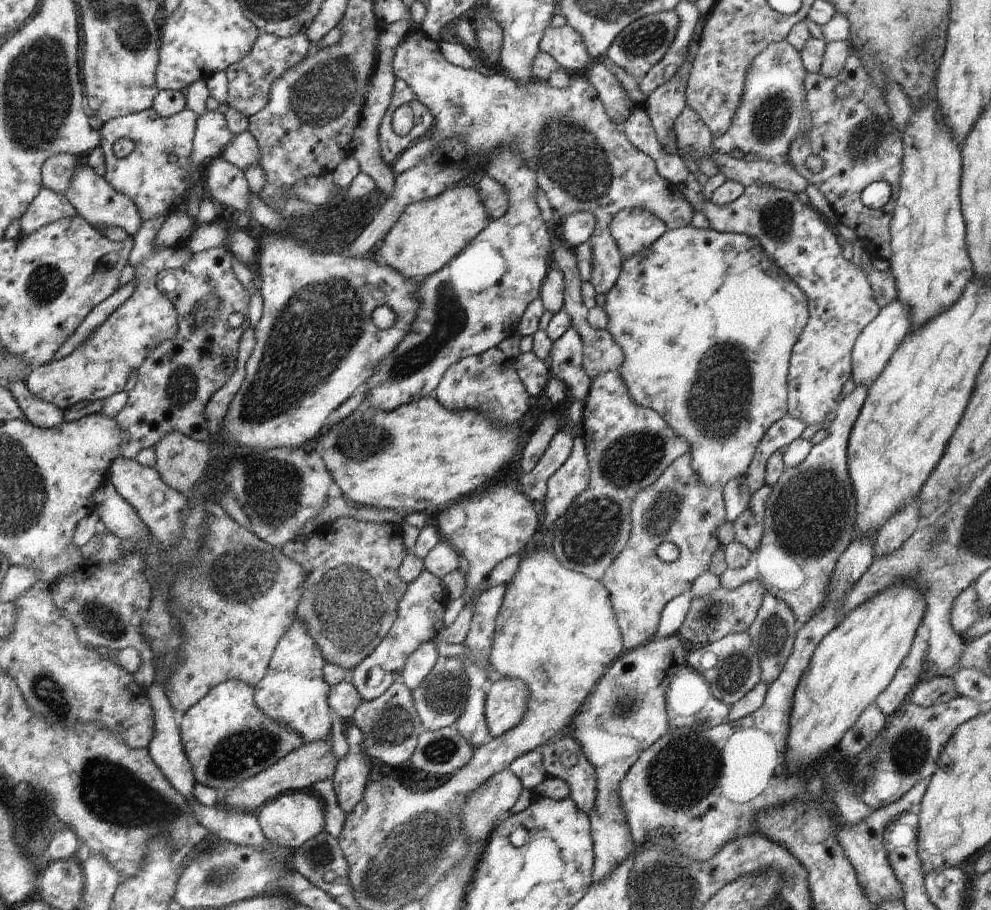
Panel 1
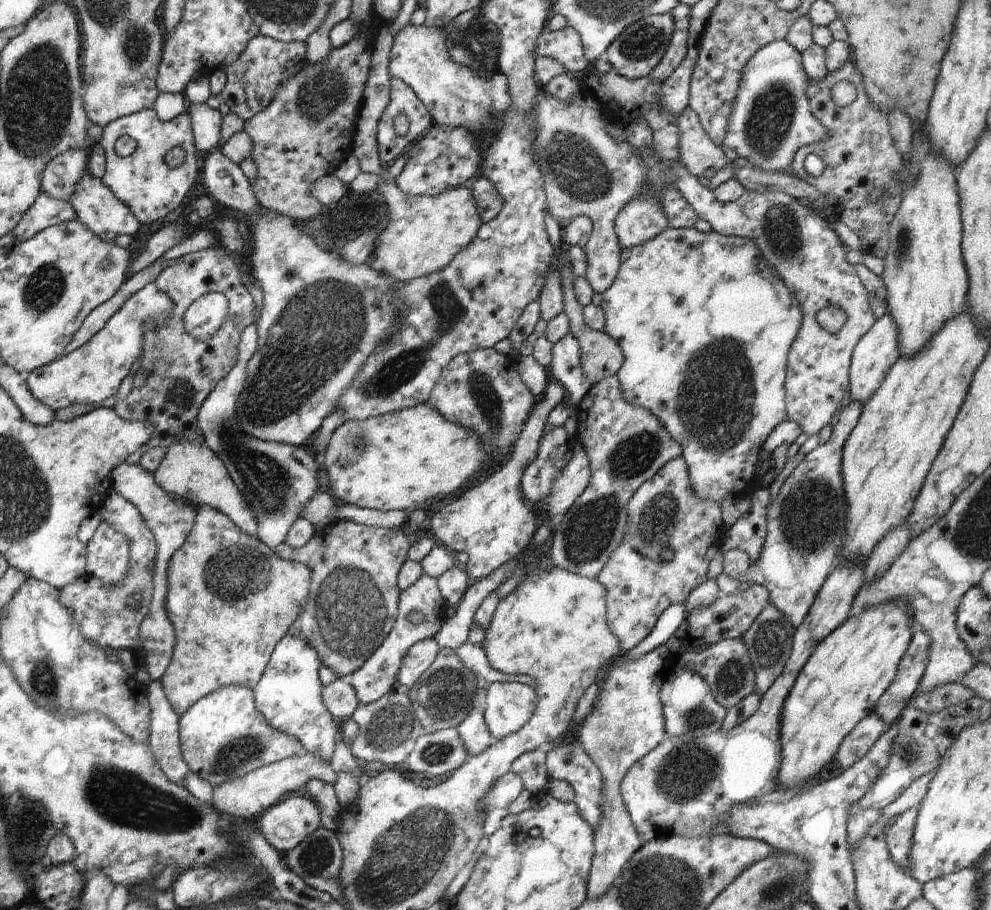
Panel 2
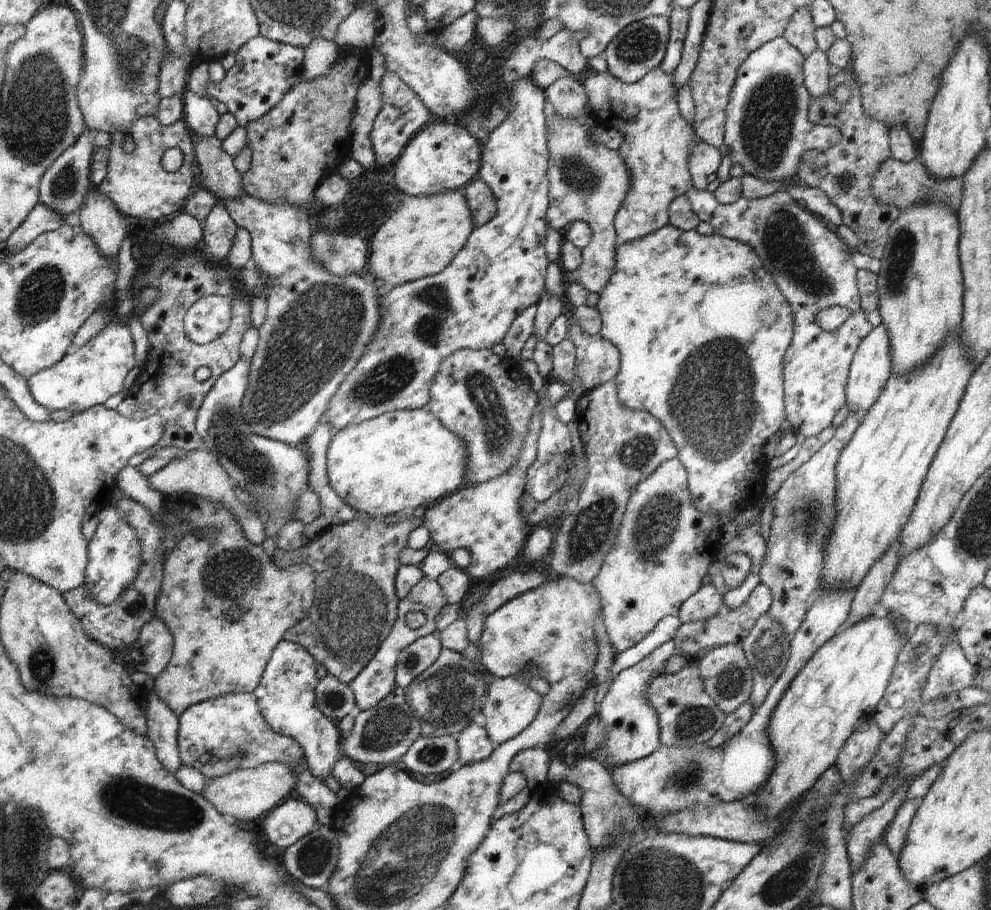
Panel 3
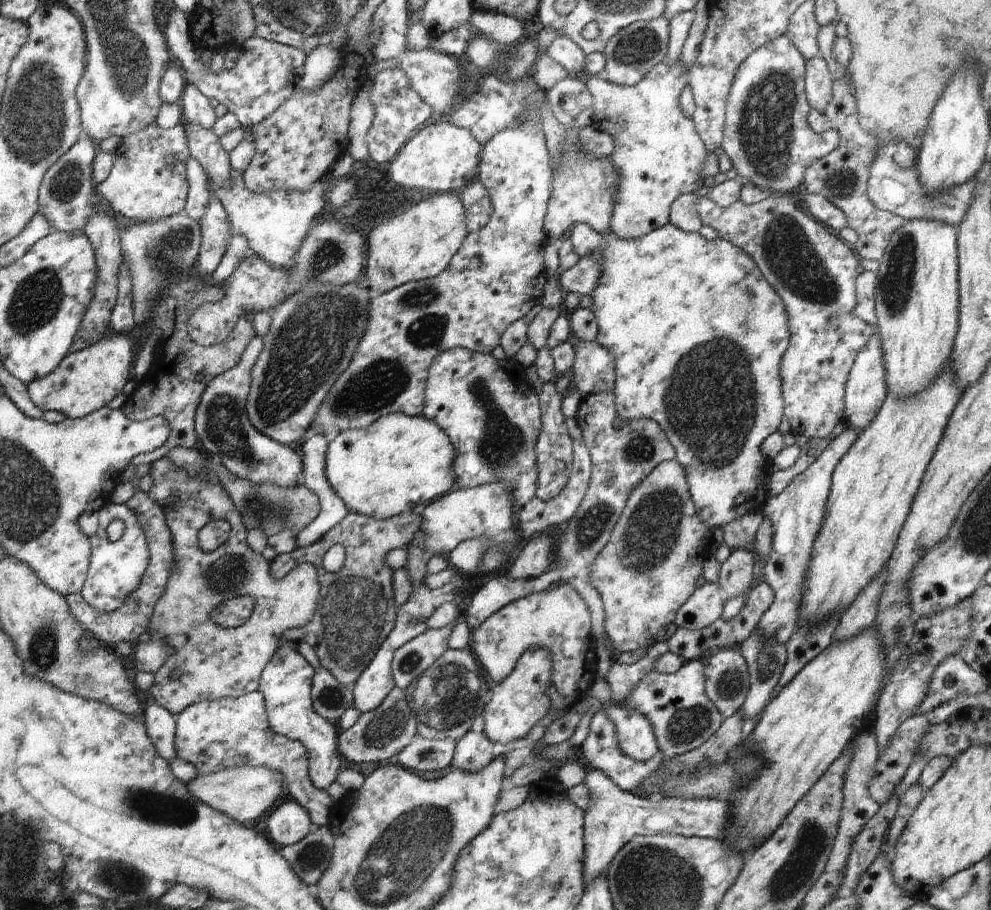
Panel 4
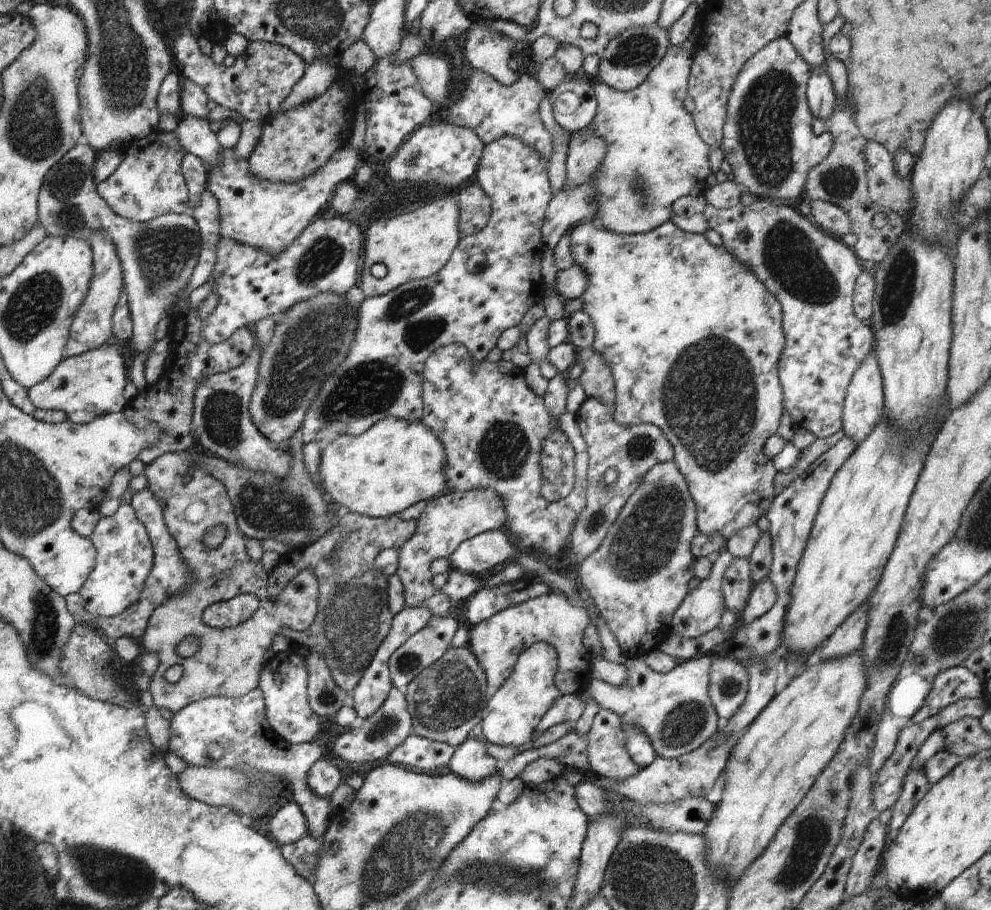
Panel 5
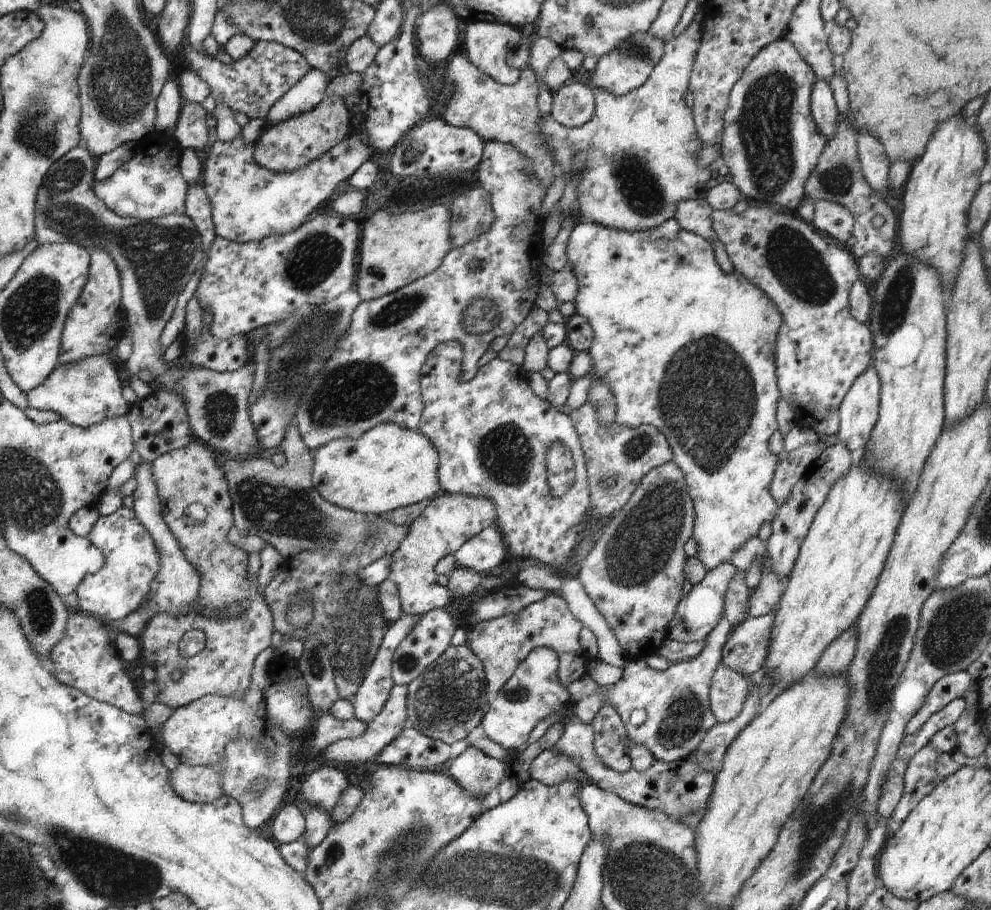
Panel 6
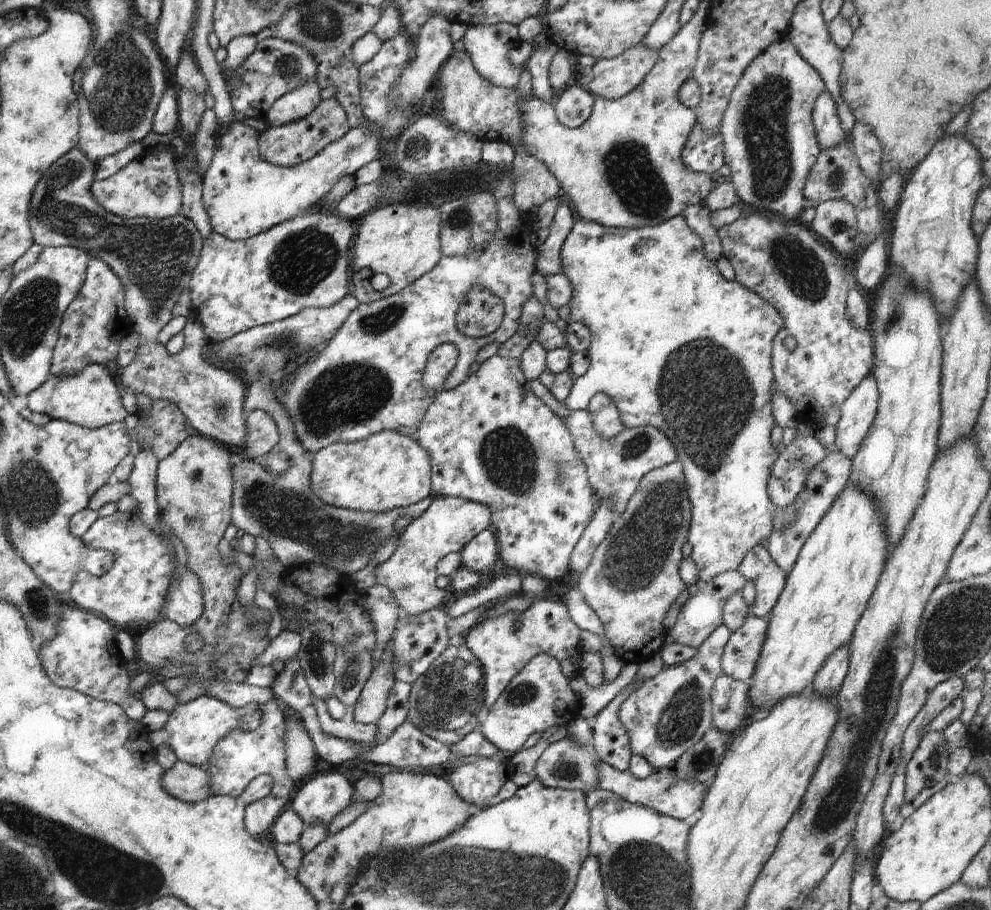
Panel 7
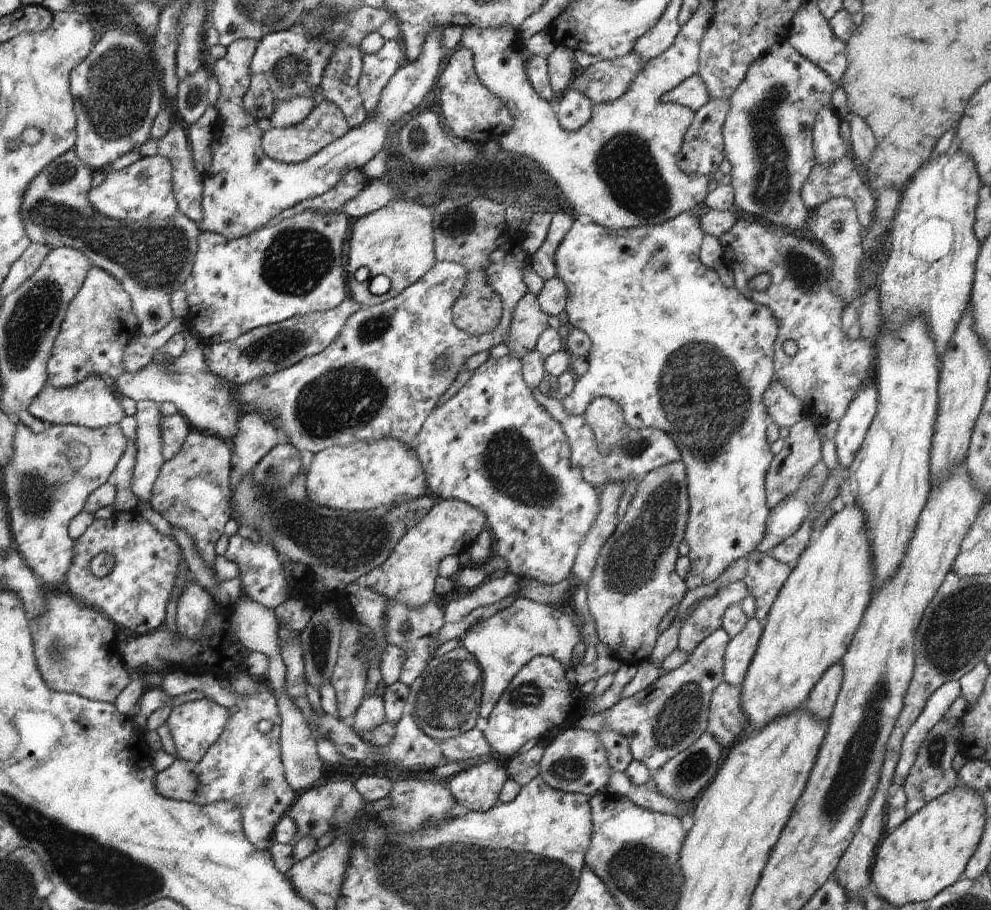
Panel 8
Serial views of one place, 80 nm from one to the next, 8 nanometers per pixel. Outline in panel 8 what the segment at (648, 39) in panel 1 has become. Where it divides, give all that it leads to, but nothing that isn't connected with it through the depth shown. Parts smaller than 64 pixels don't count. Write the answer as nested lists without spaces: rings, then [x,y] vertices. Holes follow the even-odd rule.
[[[634,52],[612,60],[597,60],[592,66],[586,67],[582,74],[578,74],[574,80],[571,80],[569,88],[584,93],[584,96],[587,96],[593,102],[593,106],[611,103],[628,90],[632,79],[640,74],[647,62]]]

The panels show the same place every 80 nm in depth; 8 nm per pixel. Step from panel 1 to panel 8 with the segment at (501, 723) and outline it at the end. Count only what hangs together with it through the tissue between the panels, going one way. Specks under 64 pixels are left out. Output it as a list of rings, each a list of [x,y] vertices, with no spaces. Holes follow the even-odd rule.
[[[546,655],[534,657],[525,664],[510,681],[506,690],[500,695],[494,710],[487,718],[488,727],[483,731],[491,749],[500,756],[514,756],[526,742],[532,738],[543,739],[552,733],[560,733],[578,727],[578,722],[587,712],[586,694],[573,685],[567,678],[563,664],[556,658]]]

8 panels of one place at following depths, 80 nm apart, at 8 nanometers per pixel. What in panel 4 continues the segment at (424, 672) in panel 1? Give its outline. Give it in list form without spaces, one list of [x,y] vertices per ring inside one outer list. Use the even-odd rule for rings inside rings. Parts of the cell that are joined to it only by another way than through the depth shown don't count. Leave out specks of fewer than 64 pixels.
[[[455,622],[430,625],[422,634],[396,649],[391,660],[391,675],[396,687],[407,692],[413,680],[442,656],[449,648],[448,641],[454,627]]]

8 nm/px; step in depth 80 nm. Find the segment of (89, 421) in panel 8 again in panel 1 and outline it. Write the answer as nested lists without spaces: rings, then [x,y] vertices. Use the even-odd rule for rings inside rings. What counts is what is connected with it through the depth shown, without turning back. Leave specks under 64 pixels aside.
[[[163,215],[157,219],[142,221],[138,232],[133,236],[134,244],[128,264],[136,270],[137,286],[132,296],[71,354],[57,361],[52,360],[42,366],[32,367],[30,374],[22,378],[35,397],[63,410],[82,400],[94,402],[107,399],[124,390],[130,373],[144,362],[150,349],[158,348],[162,341],[171,339],[177,333],[175,308],[156,288],[156,275],[166,269],[186,266],[190,262],[192,252],[183,246],[183,242],[162,252],[154,252],[154,238],[166,217]]]

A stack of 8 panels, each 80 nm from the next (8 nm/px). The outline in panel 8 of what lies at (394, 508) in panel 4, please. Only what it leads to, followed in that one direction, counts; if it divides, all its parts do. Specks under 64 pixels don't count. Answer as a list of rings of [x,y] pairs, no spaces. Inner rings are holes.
[[[381,439],[374,443],[356,441],[345,447],[321,450],[314,455],[306,472],[305,487],[312,502],[346,512],[399,505],[429,493],[415,449],[396,439]]]

